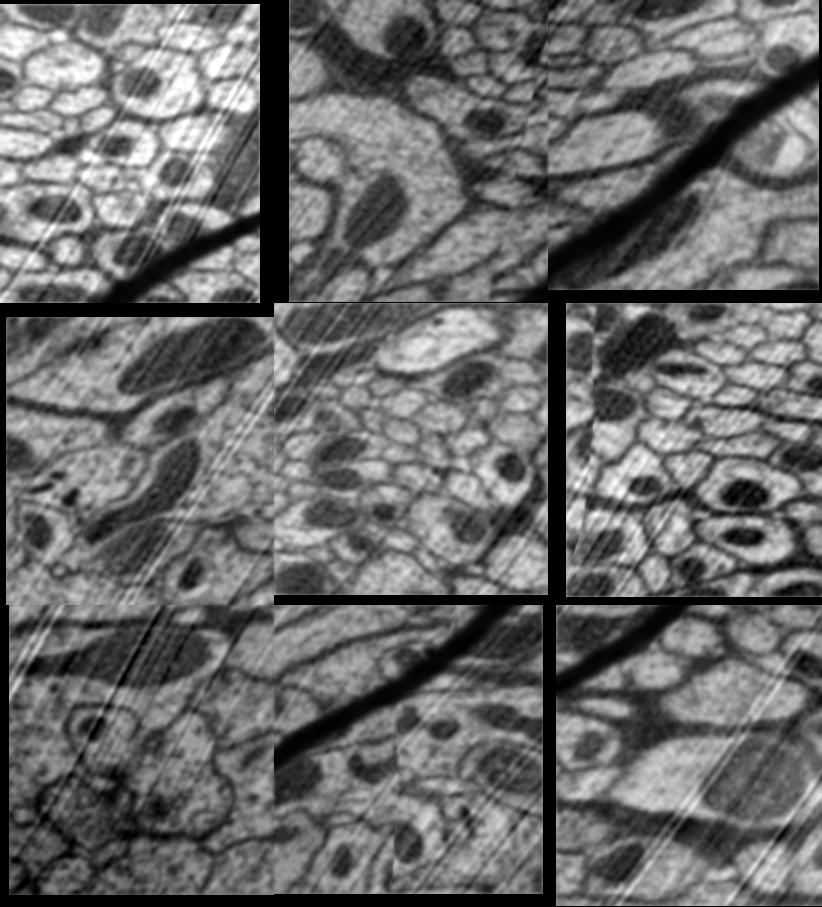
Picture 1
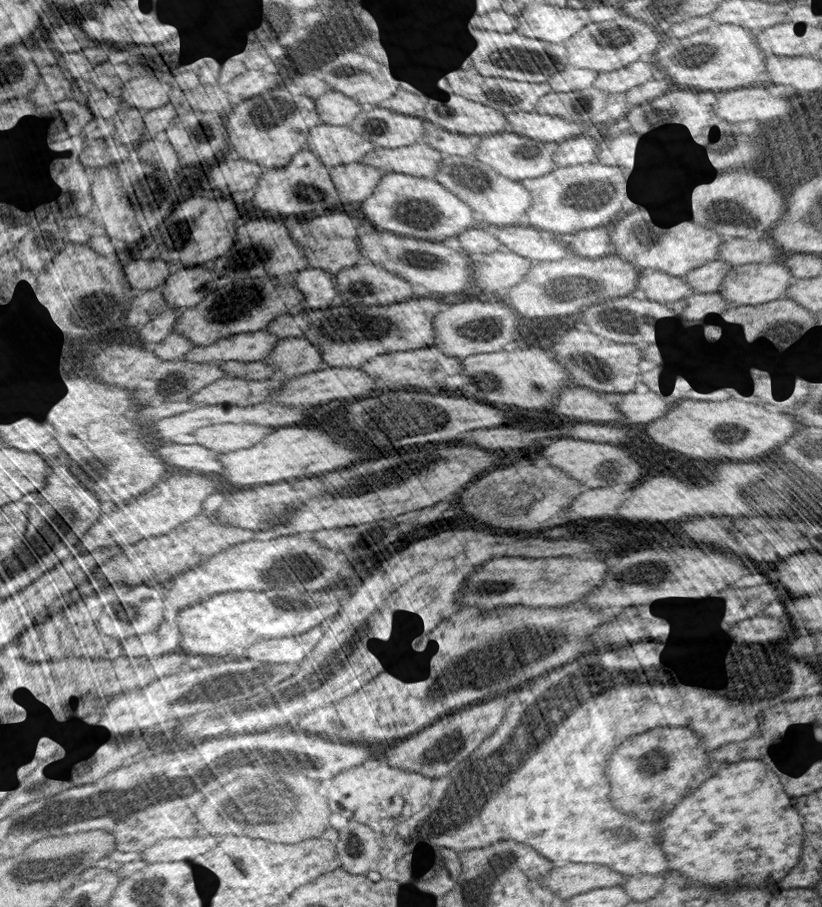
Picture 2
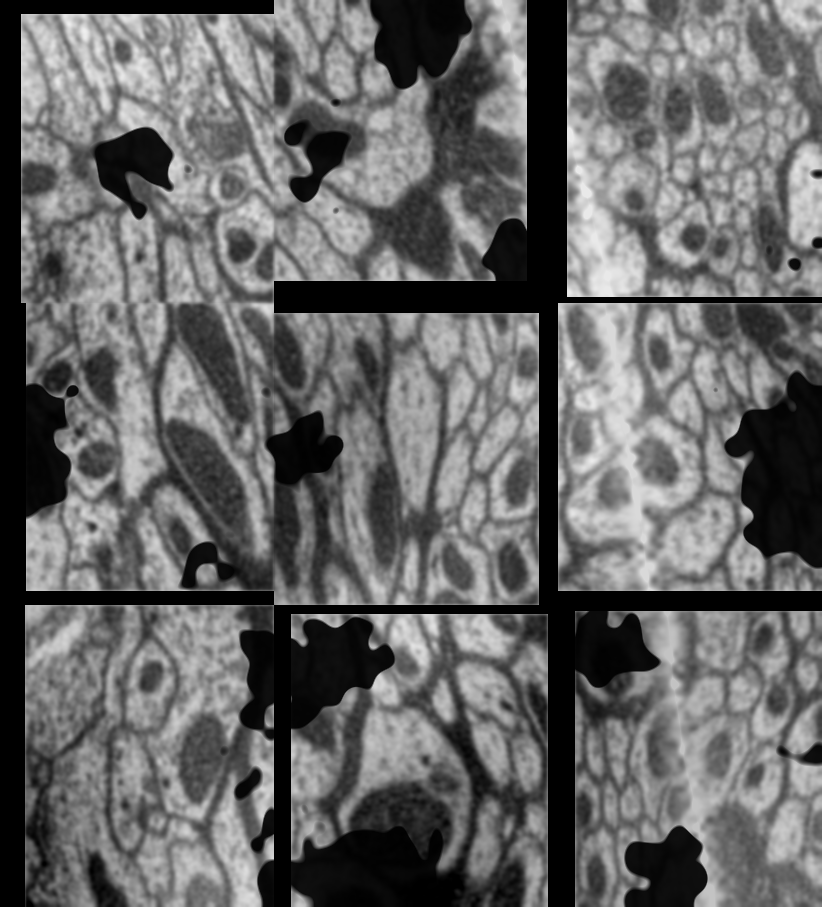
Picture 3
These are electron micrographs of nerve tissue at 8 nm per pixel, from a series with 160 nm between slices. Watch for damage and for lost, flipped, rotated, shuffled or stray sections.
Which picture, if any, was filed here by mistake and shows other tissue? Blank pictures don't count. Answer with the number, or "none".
none

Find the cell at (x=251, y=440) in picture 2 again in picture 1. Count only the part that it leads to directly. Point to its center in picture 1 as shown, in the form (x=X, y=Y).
(x=547, y=140)

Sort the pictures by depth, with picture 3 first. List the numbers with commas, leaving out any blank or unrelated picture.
3, 1, 2

